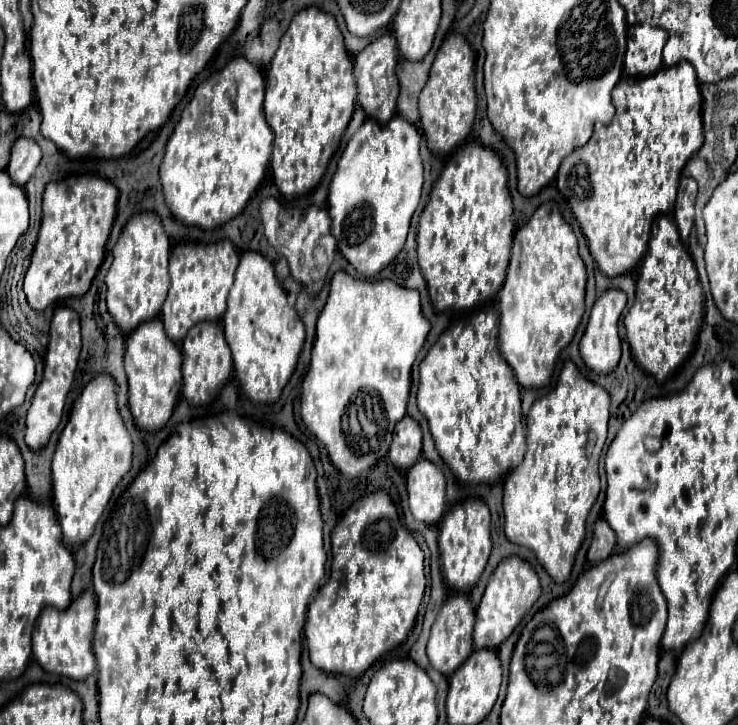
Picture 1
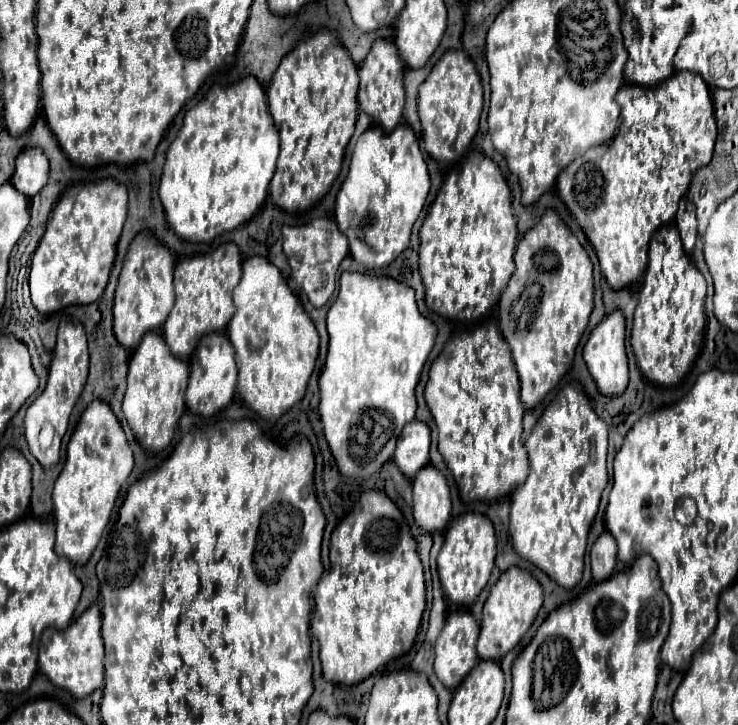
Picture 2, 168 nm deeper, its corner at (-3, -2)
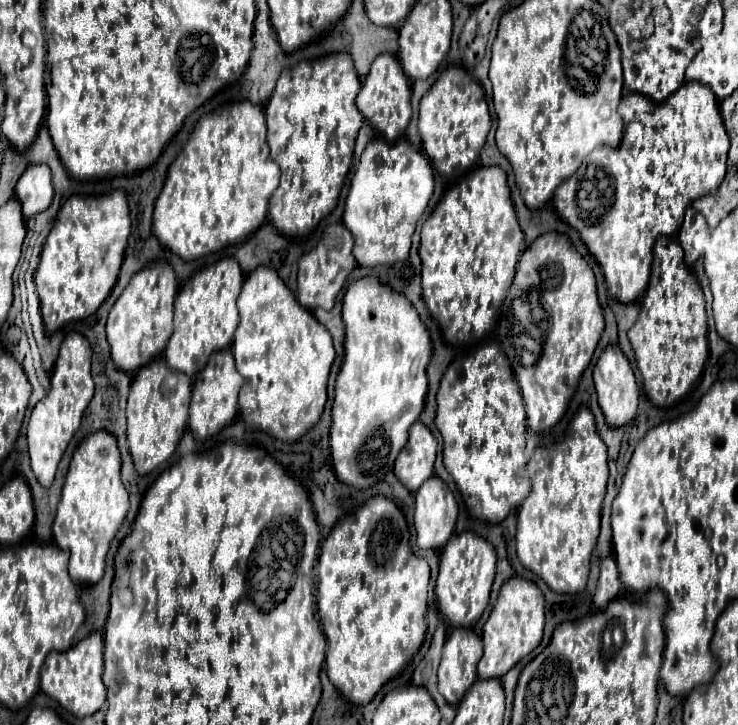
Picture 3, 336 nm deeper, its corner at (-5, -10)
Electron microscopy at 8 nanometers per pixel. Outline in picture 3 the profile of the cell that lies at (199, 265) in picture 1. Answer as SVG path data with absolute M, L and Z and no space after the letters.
M234 257L222 259L216 265L210 265L188 279L188 283L180 289L176 297L174 333L164 351L164 361L170 369L194 377L204 369L204 363L208 363L214 351L222 351L230 347L232 335L240 323L236 299L240 295L242 283L244 283L244 275Z

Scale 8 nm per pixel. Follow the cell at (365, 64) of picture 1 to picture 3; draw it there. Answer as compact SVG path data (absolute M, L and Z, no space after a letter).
M384 53L380 57L376 57L376 61L372 63L372 69L356 97L356 107L358 111L368 119L368 123L380 131L386 139L398 139L412 117L412 107L410 107L410 79L404 75L400 61L390 55Z

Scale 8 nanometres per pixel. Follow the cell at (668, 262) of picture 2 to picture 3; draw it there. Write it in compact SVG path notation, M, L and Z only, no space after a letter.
M658 237L650 283L638 321L628 333L636 365L644 379L648 399L658 407L670 407L682 399L702 375L708 359L708 325L704 293L698 279L684 265L684 253L676 237Z

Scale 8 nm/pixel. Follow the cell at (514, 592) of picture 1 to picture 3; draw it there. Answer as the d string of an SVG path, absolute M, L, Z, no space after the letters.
M512 577L508 579L498 595L498 601L492 607L488 621L484 623L482 641L484 641L484 655L478 663L478 677L480 679L500 679L504 677L522 657L532 653L544 635L544 595L536 587L536 583Z

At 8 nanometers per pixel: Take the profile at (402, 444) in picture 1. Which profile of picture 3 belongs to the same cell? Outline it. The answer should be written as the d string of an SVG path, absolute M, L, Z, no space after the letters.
M416 421L394 465L394 475L410 493L416 493L420 485L432 477L436 447L438 443L430 429L422 421Z

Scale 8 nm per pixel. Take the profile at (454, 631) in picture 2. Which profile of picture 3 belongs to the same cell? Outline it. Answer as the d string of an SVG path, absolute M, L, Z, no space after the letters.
M466 627L454 629L444 643L438 669L438 691L456 707L476 681L476 665L482 655L482 639Z

